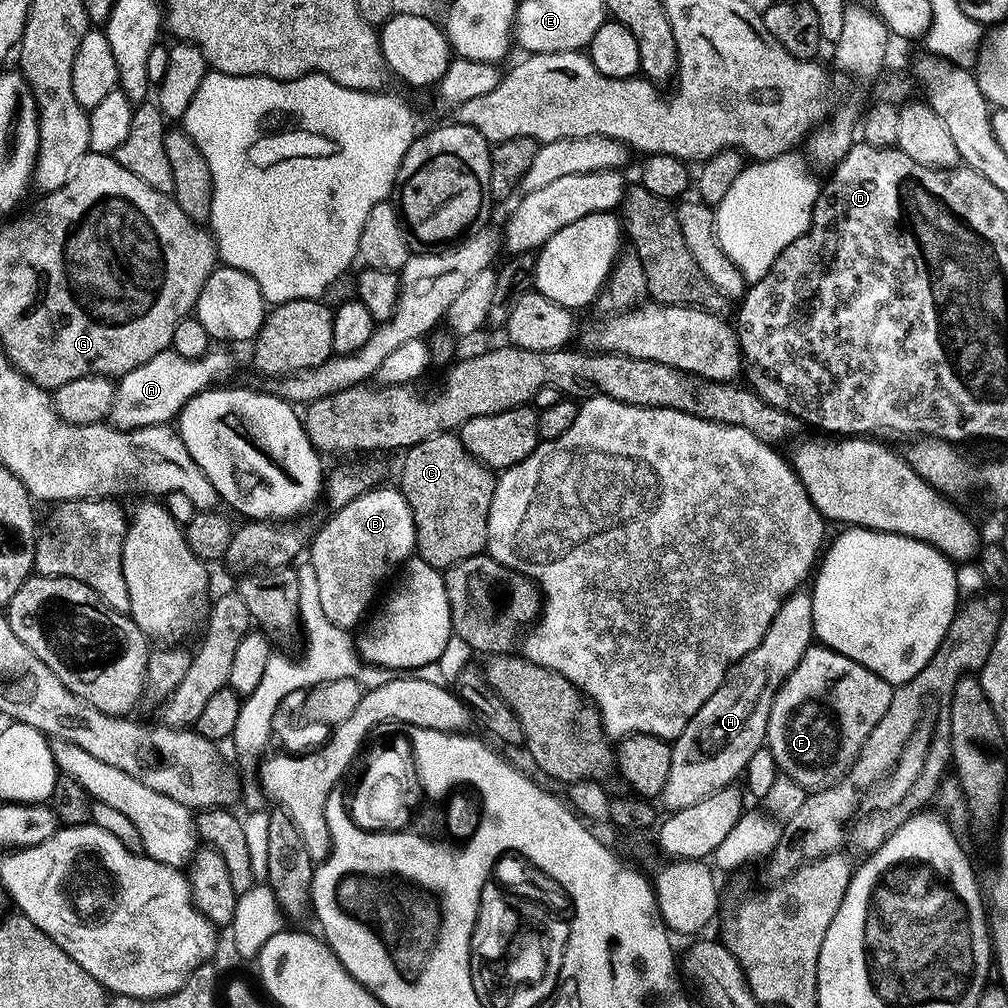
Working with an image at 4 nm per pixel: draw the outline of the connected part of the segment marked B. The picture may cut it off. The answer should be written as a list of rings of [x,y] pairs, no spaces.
[[[375,486],[354,502],[335,509],[320,533],[311,537],[310,561],[317,574],[319,601],[334,626],[352,630],[356,623],[359,625],[369,615],[368,607],[380,583],[416,552],[416,527],[410,506],[399,487],[384,487]]]

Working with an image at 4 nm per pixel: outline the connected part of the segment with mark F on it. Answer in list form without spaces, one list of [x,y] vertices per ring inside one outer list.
[[[816,646],[802,654],[802,662],[782,682],[770,706],[766,751],[772,755],[777,769],[790,777],[807,793],[826,790],[843,780],[858,758],[870,730],[882,722],[886,710],[890,710],[894,685],[878,678],[866,666],[847,660],[842,654],[823,646]]]

